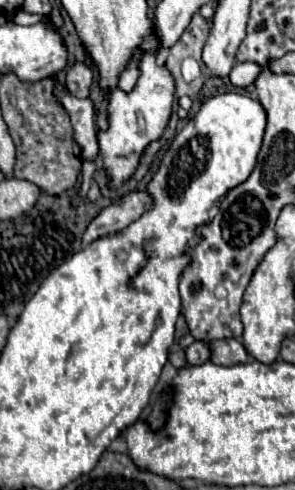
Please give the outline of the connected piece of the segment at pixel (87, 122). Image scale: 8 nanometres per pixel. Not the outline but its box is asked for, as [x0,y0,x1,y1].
[58,85,98,161]

